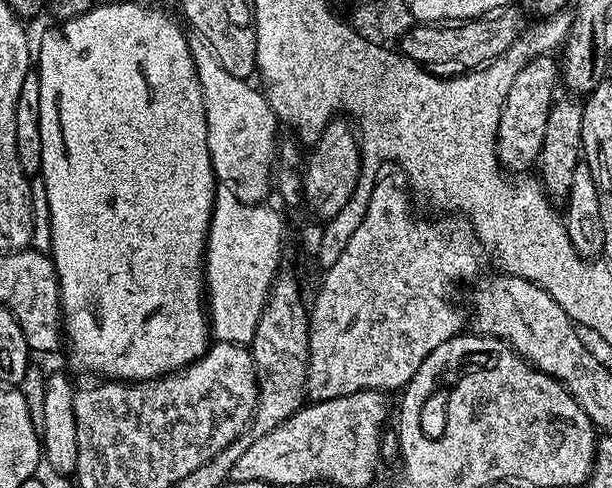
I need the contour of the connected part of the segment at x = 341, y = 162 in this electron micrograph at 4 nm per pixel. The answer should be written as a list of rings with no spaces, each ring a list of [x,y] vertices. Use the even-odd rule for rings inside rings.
[[[335,118],[322,130],[321,136],[310,147],[310,150],[311,155],[306,155],[305,165],[301,170],[302,201],[316,214],[316,216],[314,216],[316,219],[329,220],[333,216],[337,216],[337,212],[341,212],[341,208],[345,208],[345,204],[349,204],[349,200],[357,188],[359,175],[363,172],[361,144],[350,125],[344,119]]]

